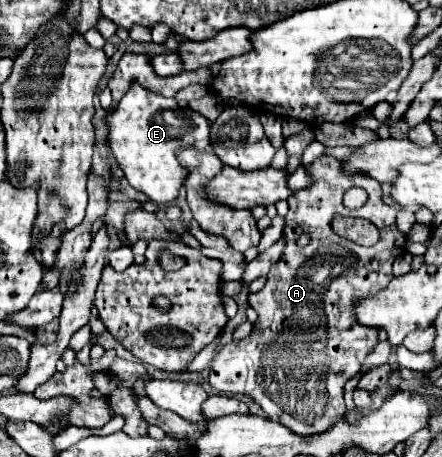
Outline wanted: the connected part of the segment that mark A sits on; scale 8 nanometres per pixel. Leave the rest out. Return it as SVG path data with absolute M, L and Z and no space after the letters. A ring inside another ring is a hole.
M322 154L320 158L316 158L308 166L308 172L314 178L312 186L298 190L296 196L288 200L290 210L286 214L286 228L284 228L284 238L286 238L284 256L272 266L272 272L268 272L266 286L260 292L250 294L248 298L250 306L258 312L258 322L254 324L254 332L248 338L222 346L210 364L210 378L208 378L212 388L216 388L218 392L226 392L226 394L240 392L240 394L252 396L262 406L262 410L266 412L270 420L306 438L330 430L338 420L344 418L344 412L346 412L344 384L360 372L362 362L378 344L378 330L356 324L354 302L364 296L384 290L394 278L392 262L396 258L396 250L398 250L398 256L404 254L406 250L406 236L398 232L396 228L396 208L384 204L382 188L378 180L370 178L368 174L348 176L340 160L328 154ZM354 186L360 186L368 192L368 202L358 210L350 210L342 204L344 192ZM336 214L362 216L370 220L378 230L382 230L380 240L374 246L364 248L360 244L354 244L346 238L332 234L330 222ZM302 234L310 236L310 244L306 246L296 244L296 240Z

